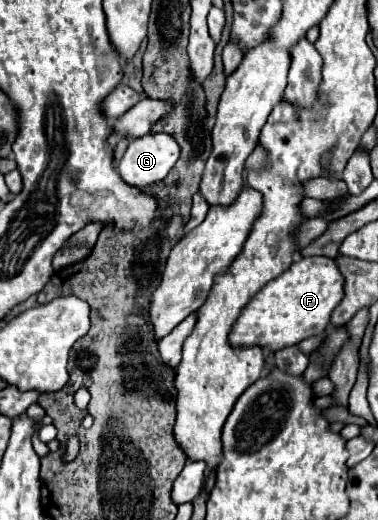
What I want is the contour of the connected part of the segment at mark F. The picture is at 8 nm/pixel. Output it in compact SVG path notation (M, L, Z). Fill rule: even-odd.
M310 256L292 262L292 266L270 280L256 298L246 306L246 312L236 320L230 342L234 346L268 346L272 352L278 348L294 346L304 338L318 336L330 324L330 314L344 298L344 278L338 270L336 258Z

